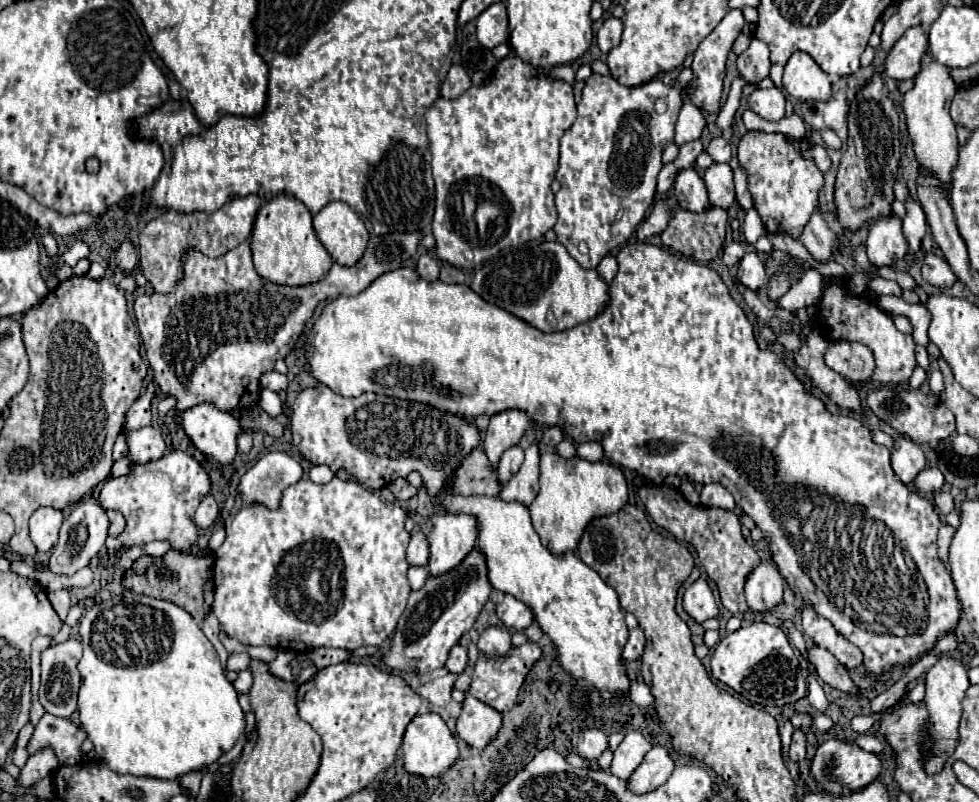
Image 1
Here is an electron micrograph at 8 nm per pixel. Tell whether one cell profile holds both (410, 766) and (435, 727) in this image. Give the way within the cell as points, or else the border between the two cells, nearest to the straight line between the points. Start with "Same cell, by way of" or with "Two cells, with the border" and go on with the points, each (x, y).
Same cell, by way of (424, 744)

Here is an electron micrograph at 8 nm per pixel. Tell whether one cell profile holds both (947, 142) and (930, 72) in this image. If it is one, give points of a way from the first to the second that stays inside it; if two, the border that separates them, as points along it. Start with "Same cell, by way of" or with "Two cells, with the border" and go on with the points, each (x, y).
Same cell, by way of (936, 107)

